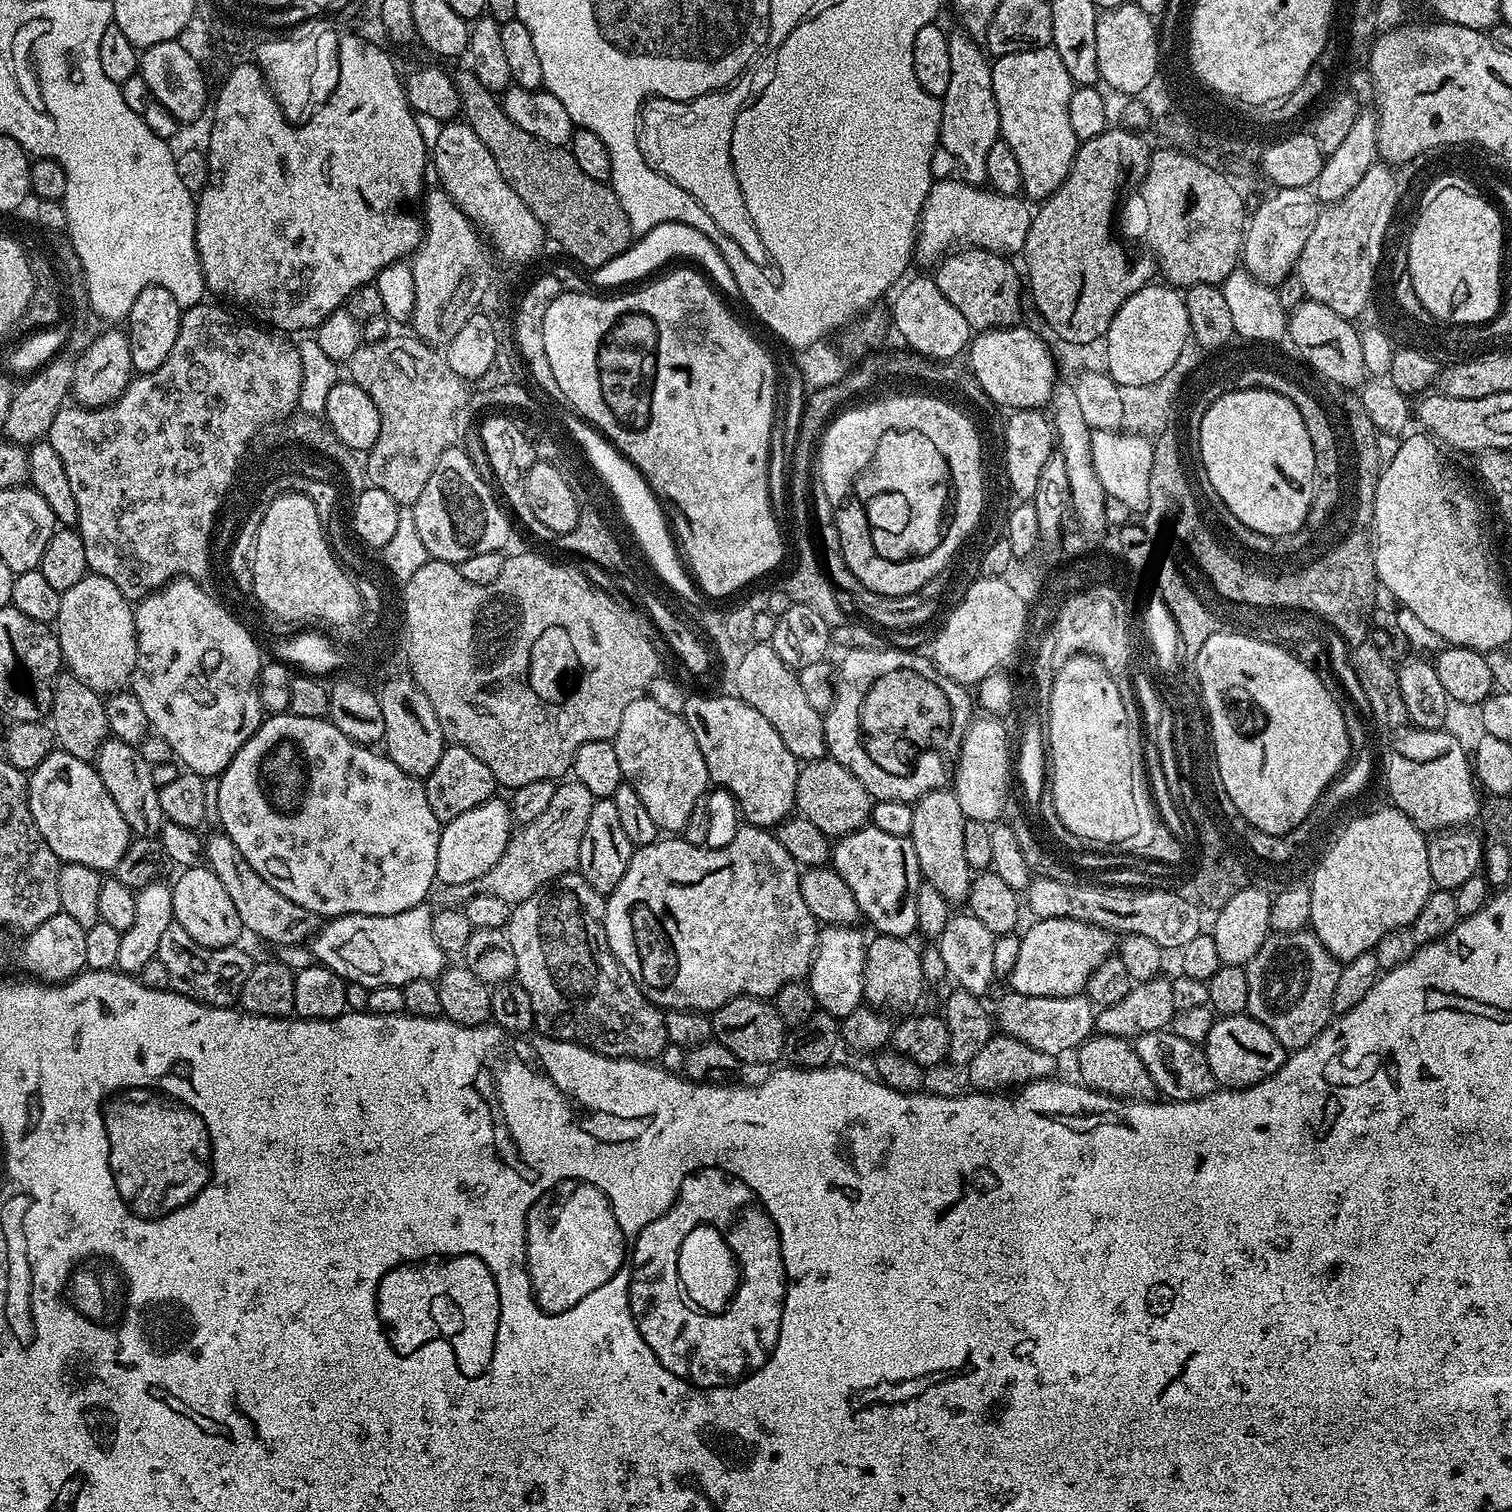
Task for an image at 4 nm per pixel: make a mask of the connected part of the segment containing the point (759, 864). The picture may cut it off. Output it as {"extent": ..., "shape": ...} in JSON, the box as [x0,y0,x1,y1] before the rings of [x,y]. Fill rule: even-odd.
{"extent":[604,823,818,1014],"shape":[[[750,823],[740,826],[726,846],[709,848],[703,844],[692,845],[683,838],[657,838],[653,844],[641,844],[635,849],[626,866],[626,874],[622,874],[622,882],[607,893],[604,906],[604,933],[608,939],[608,948],[618,958],[621,966],[632,975],[634,982],[642,990],[646,999],[661,1010],[690,1010],[711,1014],[728,1000],[739,996],[755,996],[772,998],[782,986],[803,981],[812,969],[812,959],[816,957],[818,939],[818,921],[810,914],[810,906],[802,899],[800,889],[801,869],[796,860],[776,840],[775,835],[767,828],[756,828]]]}

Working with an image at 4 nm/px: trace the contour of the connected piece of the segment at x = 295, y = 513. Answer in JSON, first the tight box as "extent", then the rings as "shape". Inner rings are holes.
{"extent":[251,491,356,625],"shape":[[[298,491],[283,492],[273,498],[264,511],[264,516],[259,519],[251,595],[256,596],[257,602],[266,611],[273,612],[284,622],[290,622],[294,618],[314,618],[321,625],[325,625],[327,620],[352,620],[352,616],[356,616],[356,592],[342,575],[341,561],[336,561],[330,540],[320,540],[321,519],[310,498]]]}

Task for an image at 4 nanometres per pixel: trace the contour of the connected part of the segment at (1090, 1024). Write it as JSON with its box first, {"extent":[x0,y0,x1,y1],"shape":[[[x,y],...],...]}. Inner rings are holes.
{"extent":[994,990,1097,1058],"shape":[[[1011,990],[1005,992],[994,1007],[994,1024],[1003,1035],[1018,1038],[1018,1042],[1026,1042],[1026,1046],[1034,1046],[1034,1050],[1057,1058],[1063,1057],[1063,1052],[1071,1053],[1079,1048],[1093,1035],[1097,1009],[1087,995],[1031,996]]]}

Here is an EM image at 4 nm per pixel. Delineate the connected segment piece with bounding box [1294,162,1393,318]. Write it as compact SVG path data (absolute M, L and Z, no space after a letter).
M1377 162L1362 174L1362 182L1358 182L1350 194L1321 211L1294 269L1307 299L1322 302L1322 306L1330 306L1334 314L1349 318L1356 318L1367 306L1376 280L1376 267L1382 264L1392 204L1393 175L1387 164Z

